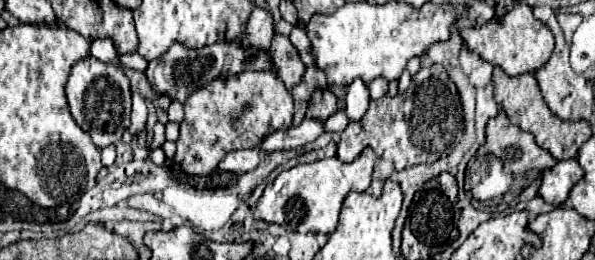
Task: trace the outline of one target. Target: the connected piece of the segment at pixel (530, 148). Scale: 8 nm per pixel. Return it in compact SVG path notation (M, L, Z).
M502 110L486 124L486 142L482 152L494 154L502 162L504 172L512 176L524 176L530 170L542 172L556 164L550 152L540 148L532 134L512 126Z

